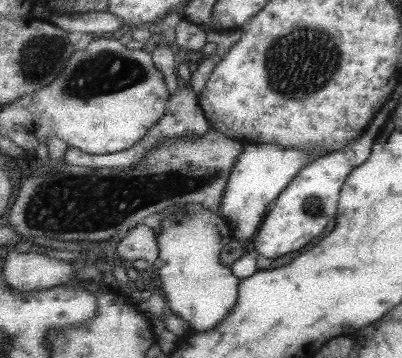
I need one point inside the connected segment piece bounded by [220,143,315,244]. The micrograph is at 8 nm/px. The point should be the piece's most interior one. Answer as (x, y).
(260, 171)

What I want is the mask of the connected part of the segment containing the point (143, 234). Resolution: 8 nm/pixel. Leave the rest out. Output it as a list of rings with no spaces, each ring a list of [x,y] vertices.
[[[146,225],[134,226],[118,245],[118,254],[126,263],[144,260],[151,269],[159,256],[156,232]]]

